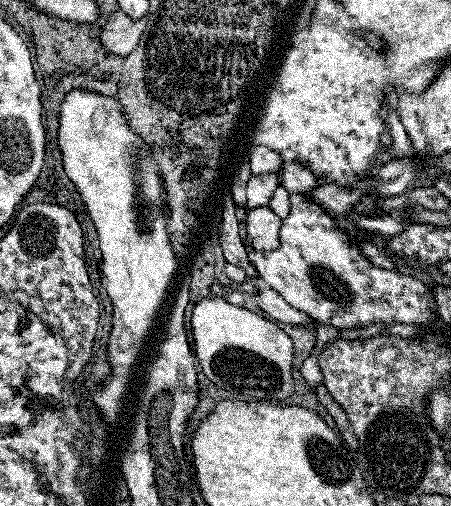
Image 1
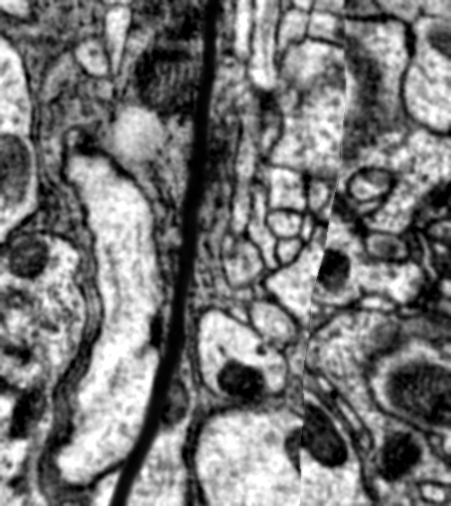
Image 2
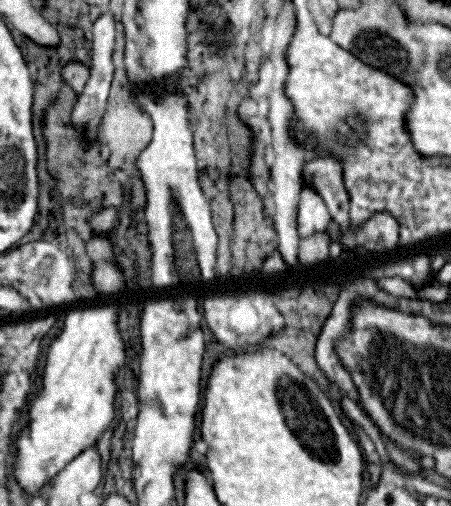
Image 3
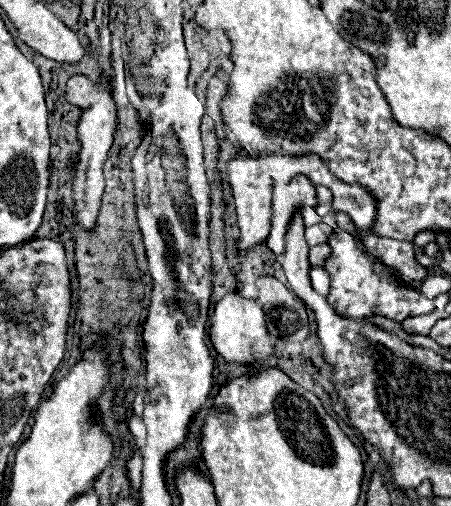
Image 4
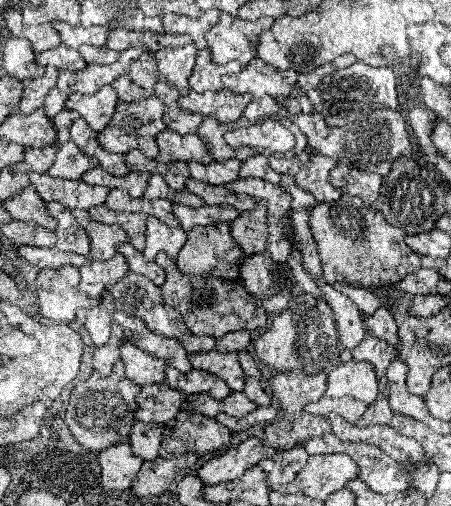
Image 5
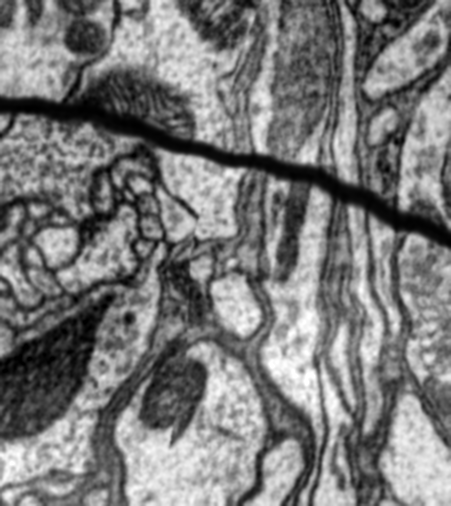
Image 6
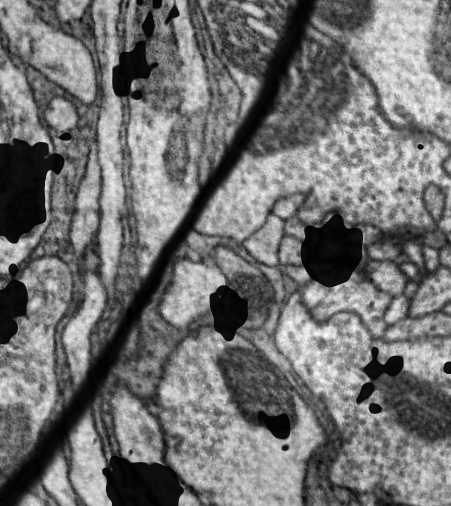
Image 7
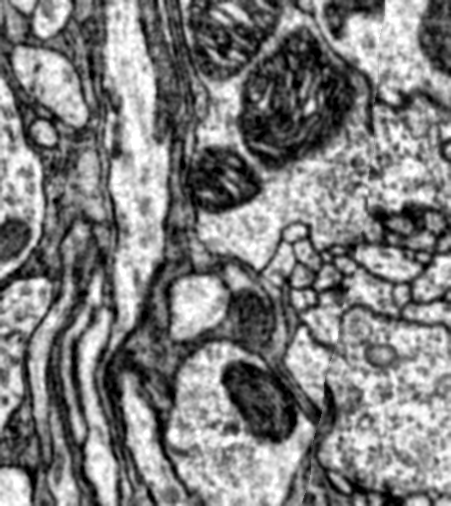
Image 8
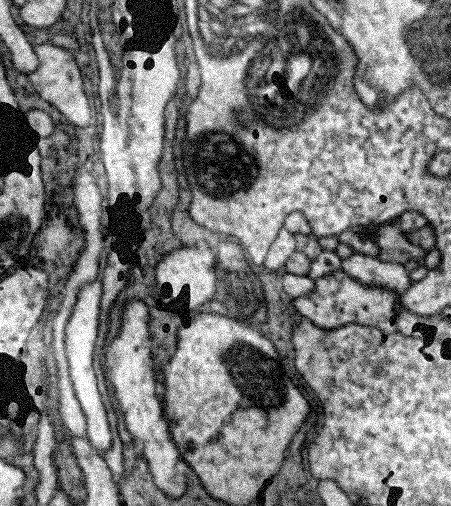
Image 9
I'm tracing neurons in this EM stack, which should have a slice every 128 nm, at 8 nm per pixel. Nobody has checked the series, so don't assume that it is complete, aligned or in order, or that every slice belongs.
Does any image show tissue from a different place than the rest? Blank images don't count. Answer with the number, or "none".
5

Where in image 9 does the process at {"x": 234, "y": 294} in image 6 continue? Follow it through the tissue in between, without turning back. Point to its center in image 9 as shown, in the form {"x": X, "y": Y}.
{"x": 187, "y": 278}

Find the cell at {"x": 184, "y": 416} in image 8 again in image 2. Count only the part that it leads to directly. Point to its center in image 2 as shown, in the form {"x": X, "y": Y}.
{"x": 290, "y": 501}

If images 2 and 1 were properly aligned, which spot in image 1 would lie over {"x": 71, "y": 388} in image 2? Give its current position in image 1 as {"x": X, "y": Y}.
{"x": 83, "y": 378}

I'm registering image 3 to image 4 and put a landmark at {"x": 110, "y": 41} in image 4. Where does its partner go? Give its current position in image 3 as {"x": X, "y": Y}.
{"x": 104, "y": 47}

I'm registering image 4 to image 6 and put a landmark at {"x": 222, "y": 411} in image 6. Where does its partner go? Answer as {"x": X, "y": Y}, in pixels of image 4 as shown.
{"x": 238, "y": 419}

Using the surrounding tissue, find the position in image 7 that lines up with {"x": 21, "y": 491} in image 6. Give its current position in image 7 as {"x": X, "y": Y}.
{"x": 428, "y": 504}

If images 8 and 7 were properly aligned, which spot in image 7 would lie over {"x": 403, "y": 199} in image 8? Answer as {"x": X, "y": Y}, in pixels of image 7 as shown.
{"x": 396, "y": 211}

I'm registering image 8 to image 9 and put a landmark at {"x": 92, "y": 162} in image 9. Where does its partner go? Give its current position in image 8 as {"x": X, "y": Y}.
{"x": 90, "y": 177}

